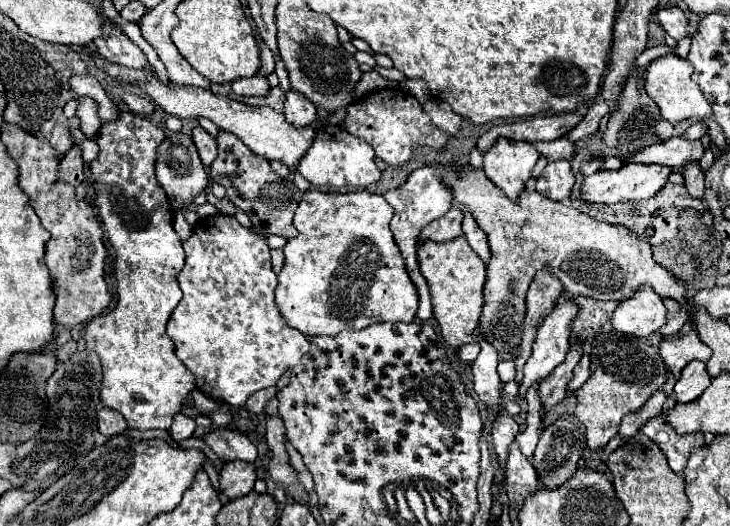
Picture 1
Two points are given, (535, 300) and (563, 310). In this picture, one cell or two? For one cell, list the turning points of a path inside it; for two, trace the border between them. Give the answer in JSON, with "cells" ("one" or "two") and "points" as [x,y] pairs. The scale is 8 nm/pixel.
{"cells":"two","points":[[521,380],[524,378],[524,365],[530,358],[538,327],[552,313],[558,297],[564,292]]}

